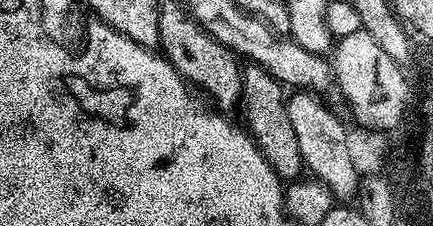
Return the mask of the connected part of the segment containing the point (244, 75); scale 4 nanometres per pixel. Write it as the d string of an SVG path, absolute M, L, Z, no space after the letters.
M249 63L241 72L241 101L239 111L245 114L244 126L247 128L257 147L263 153L271 169L282 181L296 181L302 178L305 162L299 153L299 137L295 137L295 128L291 126L291 117L287 117L287 95L282 84L267 73L257 63Z

